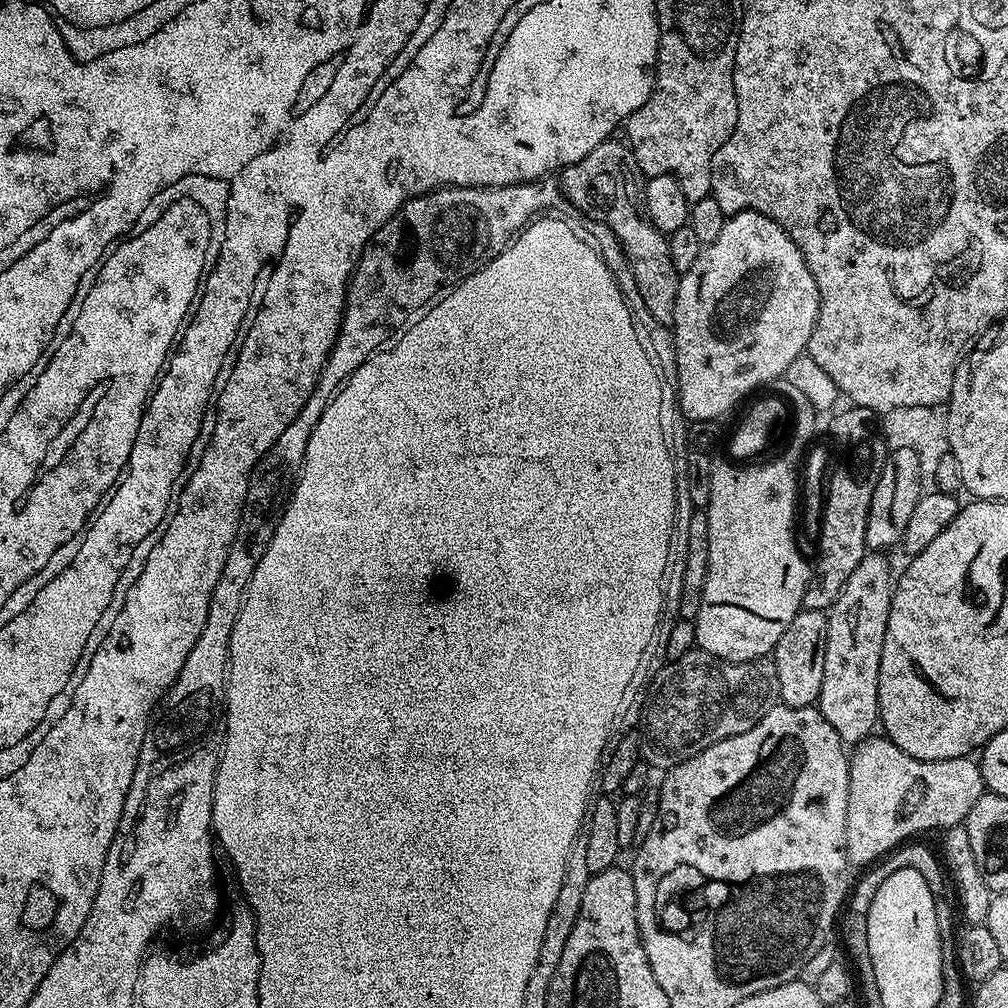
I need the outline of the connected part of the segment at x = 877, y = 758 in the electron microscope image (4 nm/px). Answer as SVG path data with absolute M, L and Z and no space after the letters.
M876 734L855 745L848 761L850 794L846 806L846 846L849 865L871 865L909 838L931 828L963 825L974 802L986 789L975 759L963 756L930 762L910 758L894 742Z

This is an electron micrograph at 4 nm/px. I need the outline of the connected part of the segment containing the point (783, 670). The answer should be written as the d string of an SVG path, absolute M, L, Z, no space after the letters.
M804 608L786 626L782 638L778 638L774 659L778 670L780 703L787 708L810 708L819 701L822 690L822 665L826 663L826 630L828 618L824 612Z

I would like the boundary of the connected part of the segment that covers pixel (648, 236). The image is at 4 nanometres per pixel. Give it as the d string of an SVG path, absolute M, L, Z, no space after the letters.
M609 138L590 150L586 158L563 169L558 183L569 205L573 204L587 219L602 222L618 234L618 242L622 242L622 250L630 262L630 270L634 274L634 282L638 282L638 294L642 294L646 310L650 310L658 322L671 326L681 273L676 272L674 262L670 262L668 236L658 231L644 215L642 184L636 181L636 171L636 160L627 143L620 141L619 144L616 138Z

